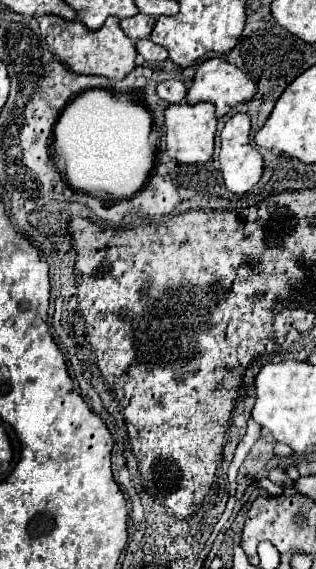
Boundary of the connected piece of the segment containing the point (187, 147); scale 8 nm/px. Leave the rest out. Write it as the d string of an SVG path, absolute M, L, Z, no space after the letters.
M200 102L200 104L170 104L164 110L164 124L166 124L166 152L170 158L184 162L184 164L198 164L212 158L214 152L214 132L216 132L216 116L214 104Z

